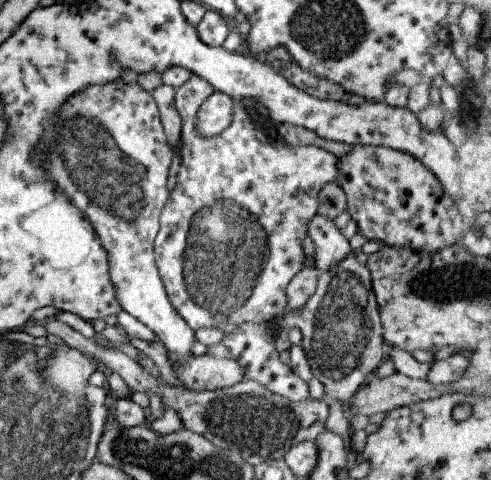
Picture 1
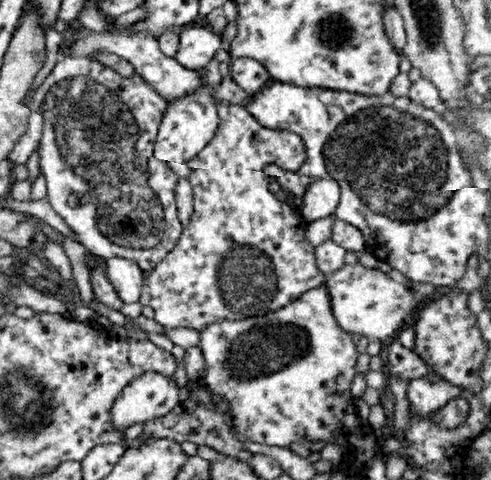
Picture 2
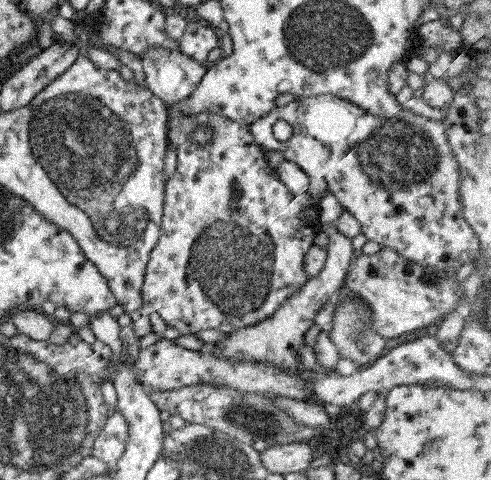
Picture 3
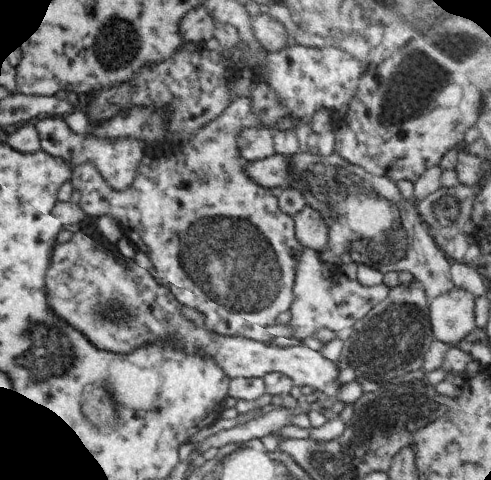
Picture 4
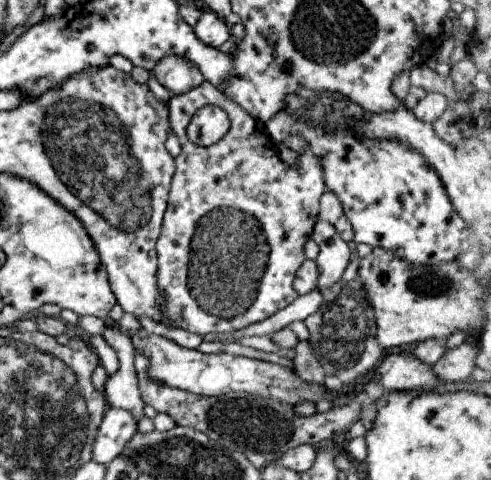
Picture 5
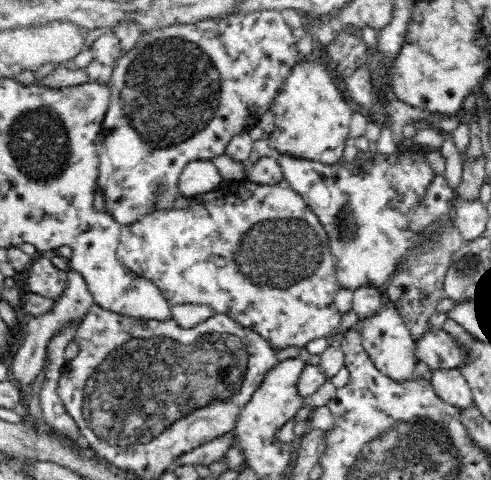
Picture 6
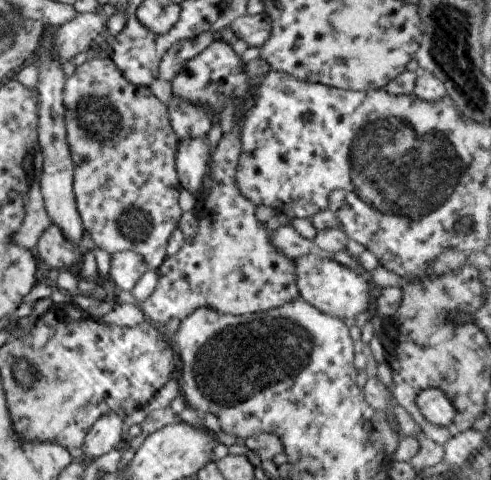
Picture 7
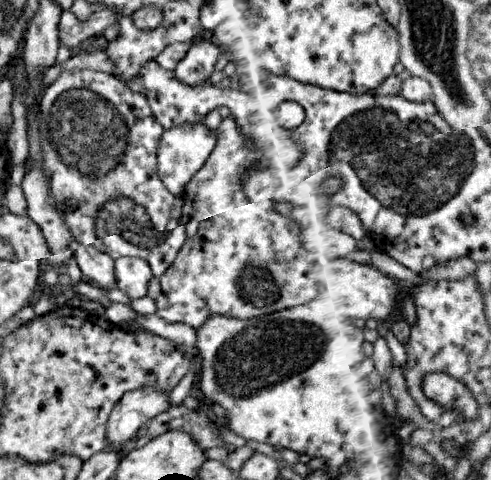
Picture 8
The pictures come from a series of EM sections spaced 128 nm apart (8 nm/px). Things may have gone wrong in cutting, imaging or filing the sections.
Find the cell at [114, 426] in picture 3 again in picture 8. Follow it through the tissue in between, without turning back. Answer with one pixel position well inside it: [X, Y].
[95, 472]

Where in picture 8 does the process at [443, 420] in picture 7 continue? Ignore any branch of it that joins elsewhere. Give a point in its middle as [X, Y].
[441, 389]

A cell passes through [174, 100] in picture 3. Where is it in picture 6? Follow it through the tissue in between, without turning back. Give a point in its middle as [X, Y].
[27, 362]

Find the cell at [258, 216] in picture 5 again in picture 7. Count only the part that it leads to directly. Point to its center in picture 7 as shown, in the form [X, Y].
[229, 266]

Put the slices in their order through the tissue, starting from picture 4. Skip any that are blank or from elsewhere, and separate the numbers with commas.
4, 1, 5, 3, 6, 2, 8, 7

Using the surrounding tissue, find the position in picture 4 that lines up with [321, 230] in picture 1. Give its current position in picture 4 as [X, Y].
[277, 171]

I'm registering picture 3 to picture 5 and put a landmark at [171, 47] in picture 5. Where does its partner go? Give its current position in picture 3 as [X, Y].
[165, 52]

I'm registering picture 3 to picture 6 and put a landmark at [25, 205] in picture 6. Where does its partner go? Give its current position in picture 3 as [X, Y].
[268, 24]

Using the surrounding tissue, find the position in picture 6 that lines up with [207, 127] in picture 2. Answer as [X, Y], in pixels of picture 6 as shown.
[133, 268]

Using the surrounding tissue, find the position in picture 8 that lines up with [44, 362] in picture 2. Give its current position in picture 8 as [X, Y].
[49, 362]

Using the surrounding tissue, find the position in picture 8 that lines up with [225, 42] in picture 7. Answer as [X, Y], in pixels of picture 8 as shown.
[216, 49]

